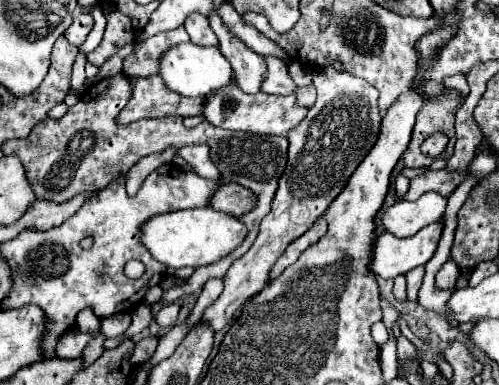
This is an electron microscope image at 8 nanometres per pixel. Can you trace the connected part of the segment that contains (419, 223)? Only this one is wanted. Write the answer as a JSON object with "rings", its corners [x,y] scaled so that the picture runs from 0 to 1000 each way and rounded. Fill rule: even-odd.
{"rings":[[[850,501],[838,522],[794,522],[794,532],[774,543],[766,584],[794,616],[826,616],[858,579],[890,564],[894,522],[894,512],[874,501]]]}

